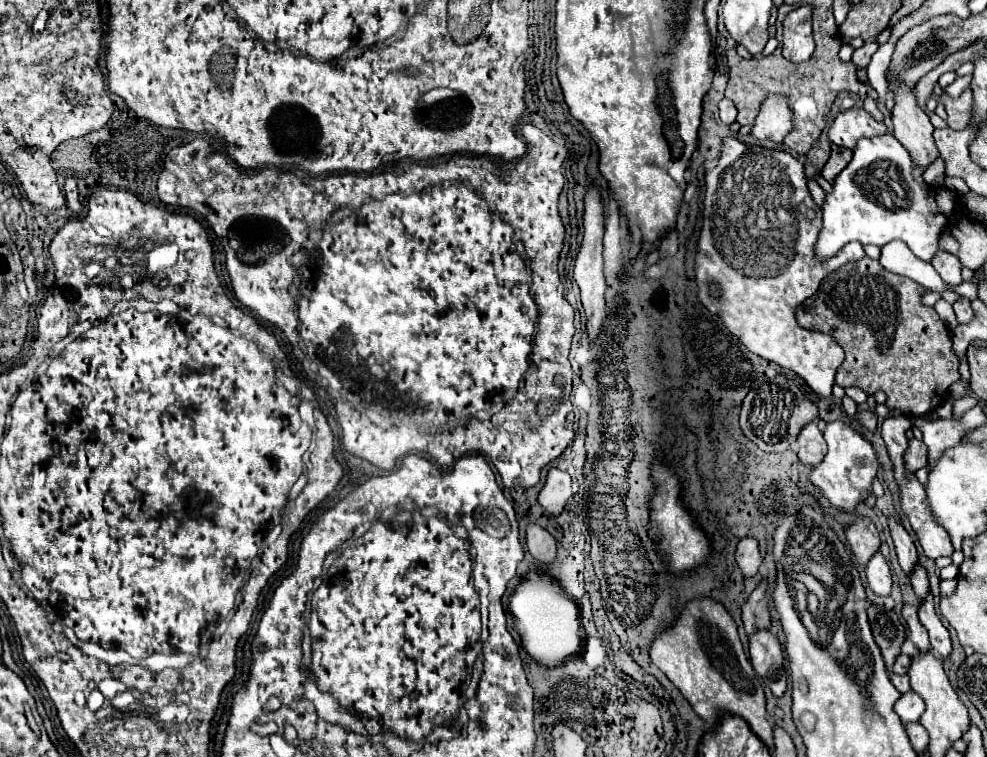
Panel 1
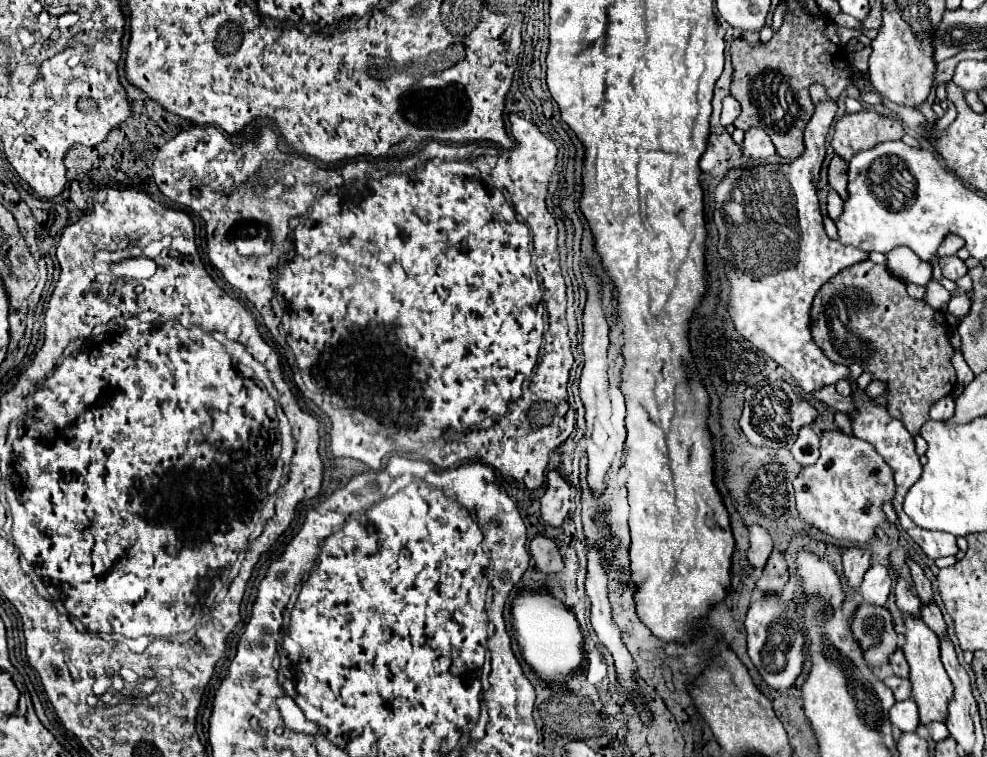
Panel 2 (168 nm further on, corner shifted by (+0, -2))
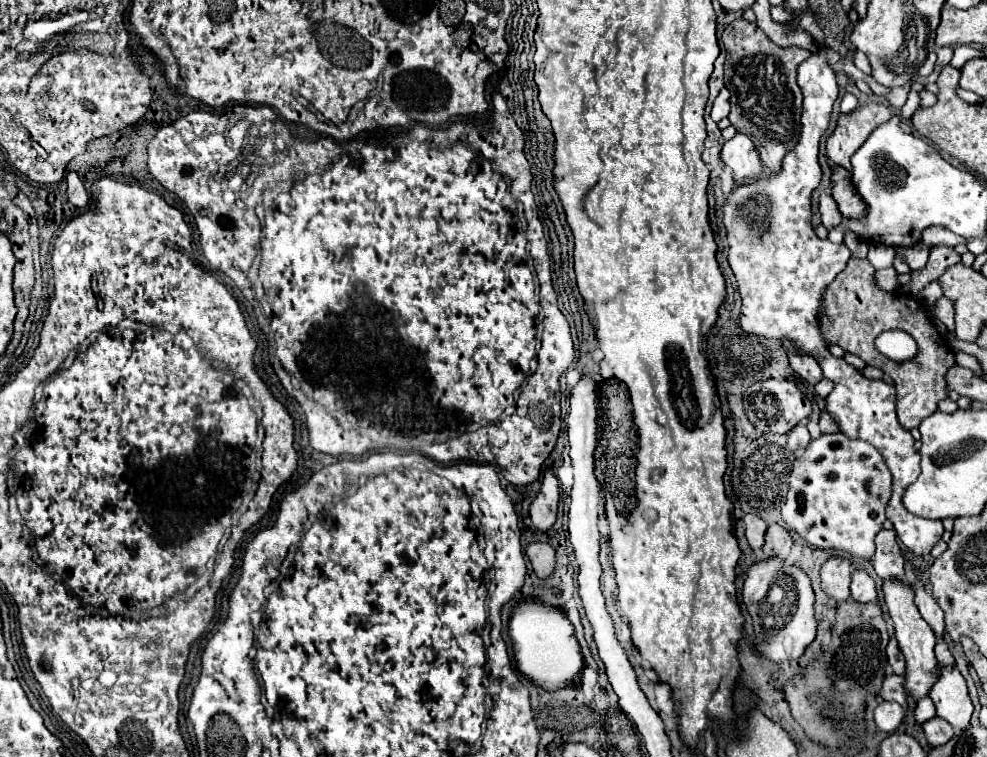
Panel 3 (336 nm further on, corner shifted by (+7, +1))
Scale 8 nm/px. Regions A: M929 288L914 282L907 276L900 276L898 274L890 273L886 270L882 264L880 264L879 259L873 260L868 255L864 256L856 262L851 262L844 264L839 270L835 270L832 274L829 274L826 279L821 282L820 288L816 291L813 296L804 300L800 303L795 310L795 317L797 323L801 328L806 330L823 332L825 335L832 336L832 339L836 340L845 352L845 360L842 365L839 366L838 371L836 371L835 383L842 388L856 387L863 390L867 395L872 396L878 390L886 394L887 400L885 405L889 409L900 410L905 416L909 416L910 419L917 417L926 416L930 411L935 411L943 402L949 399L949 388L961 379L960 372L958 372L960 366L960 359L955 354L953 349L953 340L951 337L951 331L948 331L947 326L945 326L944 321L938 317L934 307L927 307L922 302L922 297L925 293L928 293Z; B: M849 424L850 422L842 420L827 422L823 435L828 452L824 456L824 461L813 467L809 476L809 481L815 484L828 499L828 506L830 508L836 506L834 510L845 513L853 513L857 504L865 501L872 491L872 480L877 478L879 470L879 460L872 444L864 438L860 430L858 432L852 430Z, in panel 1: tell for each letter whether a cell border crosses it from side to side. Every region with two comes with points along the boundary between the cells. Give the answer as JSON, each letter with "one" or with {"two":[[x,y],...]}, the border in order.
{"A":"one","B":"one"}

